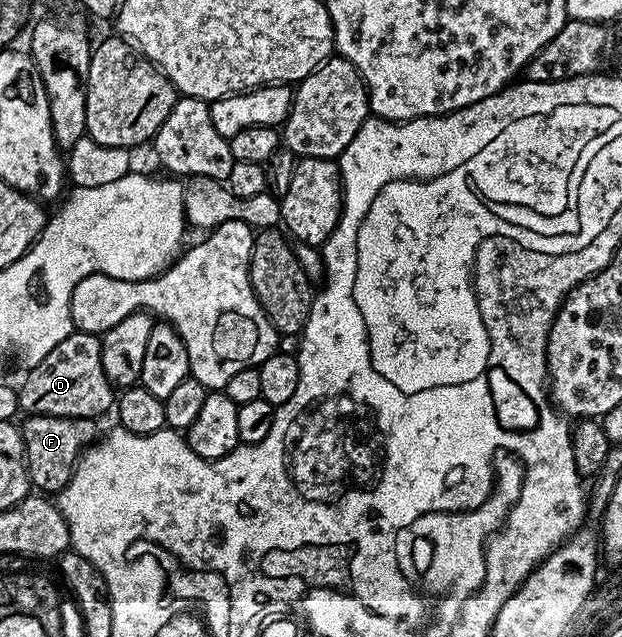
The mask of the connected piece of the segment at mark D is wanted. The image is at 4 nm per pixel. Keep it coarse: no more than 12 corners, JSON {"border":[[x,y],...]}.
{"border":[[68,335],[19,387],[25,415],[115,407],[101,340]]}

